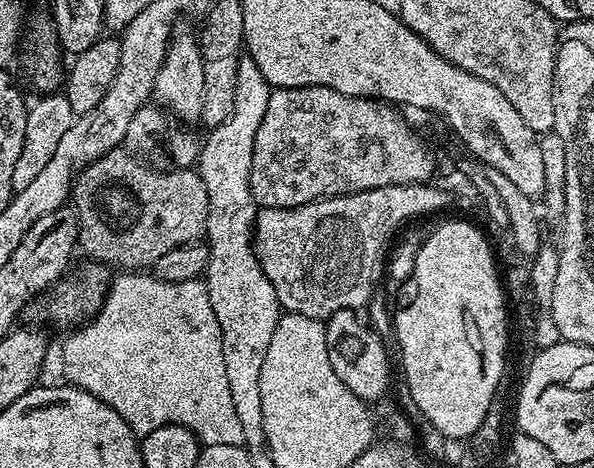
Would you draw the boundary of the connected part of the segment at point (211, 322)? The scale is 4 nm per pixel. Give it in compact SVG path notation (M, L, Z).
M121 273L121 275L112 280L107 288L107 294L95 314L80 329L73 329L68 332L65 339L65 348L61 355L65 358L65 375L72 386L78 387L80 391L91 393L99 397L111 409L125 421L138 437L144 437L155 429L163 425L178 423L187 429L191 429L197 434L198 440L205 445L235 445L236 447L244 444L243 425L239 425L239 413L235 411L235 401L231 399L231 381L227 379L227 361L223 357L223 333L219 325L219 317L215 317L215 309L211 305L209 288L201 279L188 279L172 283L158 279L152 273Z

